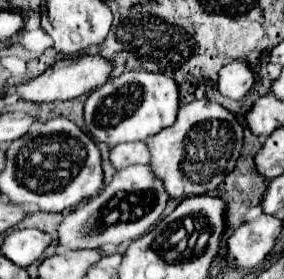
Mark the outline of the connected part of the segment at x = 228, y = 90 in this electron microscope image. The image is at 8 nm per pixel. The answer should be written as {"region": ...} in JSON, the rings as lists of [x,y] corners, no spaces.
{"region":[[[230,62],[218,72],[218,90],[222,96],[240,100],[254,84],[254,72],[248,68],[246,62]]]}

